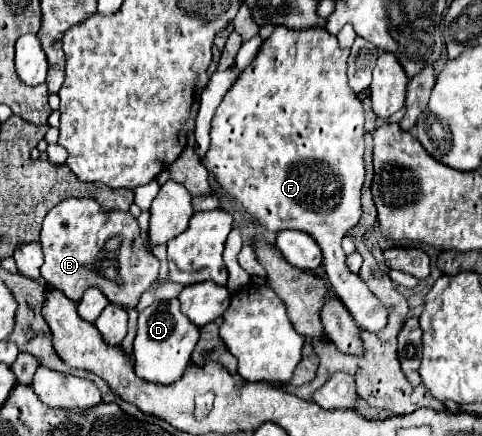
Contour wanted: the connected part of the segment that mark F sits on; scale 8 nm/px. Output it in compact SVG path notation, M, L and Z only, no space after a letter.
M276 27L262 43L256 59L240 73L236 83L224 95L212 119L210 149L204 155L204 167L216 175L222 189L244 205L260 225L270 231L298 229L316 239L324 253L324 269L328 281L350 311L354 321L364 331L380 331L388 323L388 311L368 291L360 275L348 271L342 237L358 223L362 215L360 191L364 183L364 107L356 93L348 87L346 59L348 49L338 45L338 39L322 27L294 31Z

